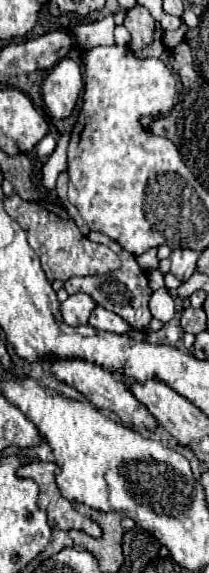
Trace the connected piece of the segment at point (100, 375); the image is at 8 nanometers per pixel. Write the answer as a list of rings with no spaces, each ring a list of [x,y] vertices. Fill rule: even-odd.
[[[62,359],[62,361],[52,361],[52,371],[56,375],[56,379],[68,383],[70,387],[74,387],[76,391],[80,391],[94,407],[104,409],[114,413],[122,423],[132,425],[134,429],[144,429],[144,431],[156,431],[158,429],[158,421],[150,415],[150,411],[132,395],[132,391],[128,391],[126,383],[116,377],[114,373],[88,363],[88,361],[80,361],[80,359]]]

